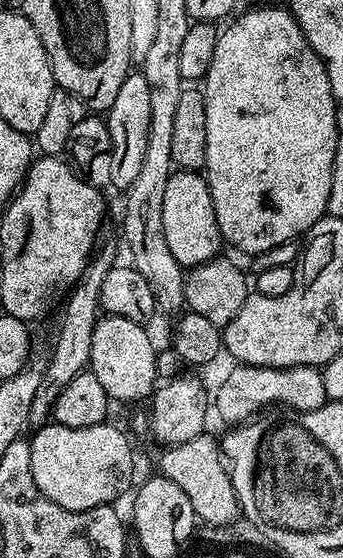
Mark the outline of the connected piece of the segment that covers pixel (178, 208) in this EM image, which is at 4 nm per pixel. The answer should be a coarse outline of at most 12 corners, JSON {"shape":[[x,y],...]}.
{"shape":[[175,169],[164,240],[184,268],[223,253],[210,186]]}

